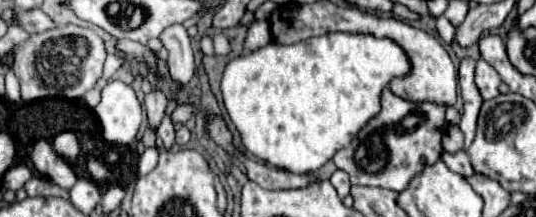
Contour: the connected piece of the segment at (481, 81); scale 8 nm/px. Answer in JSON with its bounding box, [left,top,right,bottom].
[475,60,501,100]

